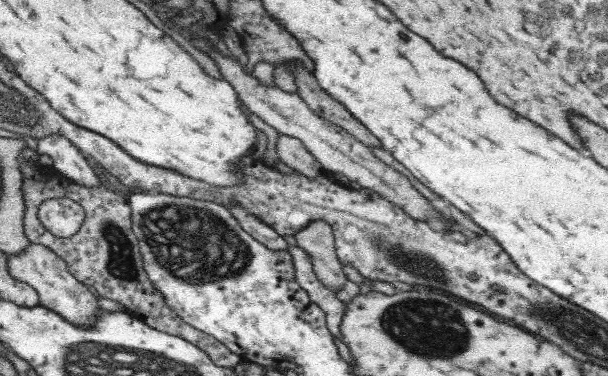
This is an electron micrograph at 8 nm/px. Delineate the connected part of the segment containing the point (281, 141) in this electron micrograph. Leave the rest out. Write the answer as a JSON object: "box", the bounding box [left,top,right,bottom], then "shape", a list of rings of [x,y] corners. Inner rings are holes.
{"box":[275,134,325,180],"shape":[[[281,134],[275,145],[279,159],[294,170],[315,180],[325,171],[315,155],[297,137]]]}

